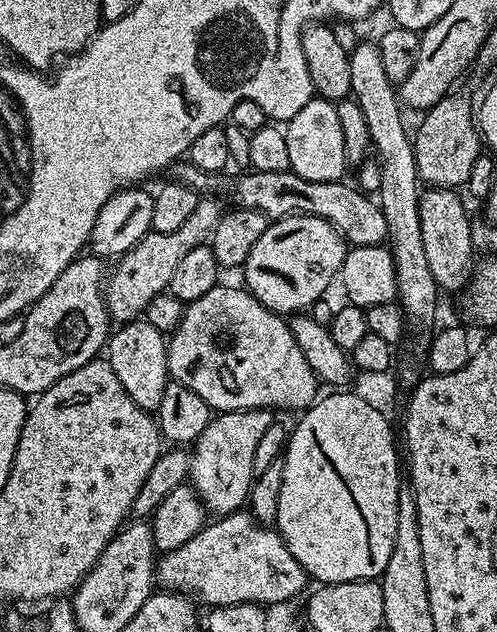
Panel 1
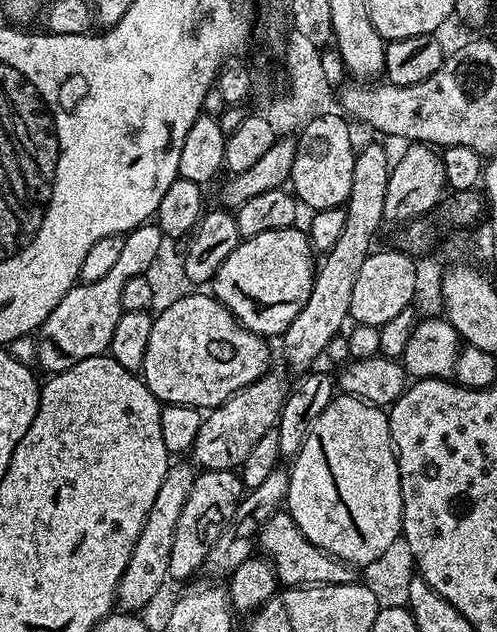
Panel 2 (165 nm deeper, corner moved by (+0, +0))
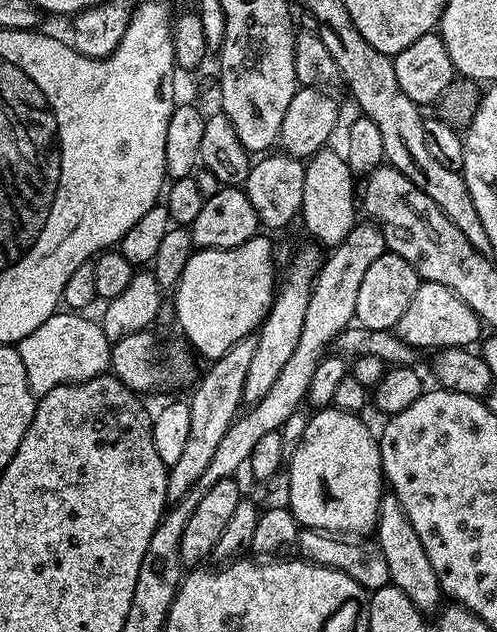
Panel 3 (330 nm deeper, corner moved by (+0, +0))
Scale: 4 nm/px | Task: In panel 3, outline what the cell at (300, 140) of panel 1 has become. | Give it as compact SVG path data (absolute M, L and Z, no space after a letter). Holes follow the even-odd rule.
M321 150L311 157L306 164L306 178L302 186L302 206L300 207L300 216L304 220L304 228L313 236L311 238L317 245L331 250L339 246L350 233L352 228L358 223L356 208L358 212L358 184L355 184L354 173L349 166L347 159L336 152Z

